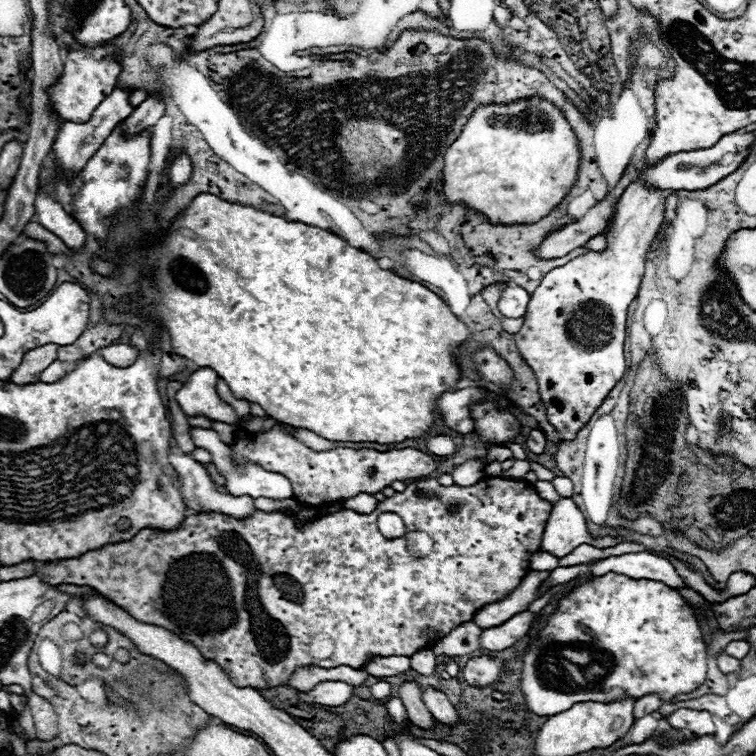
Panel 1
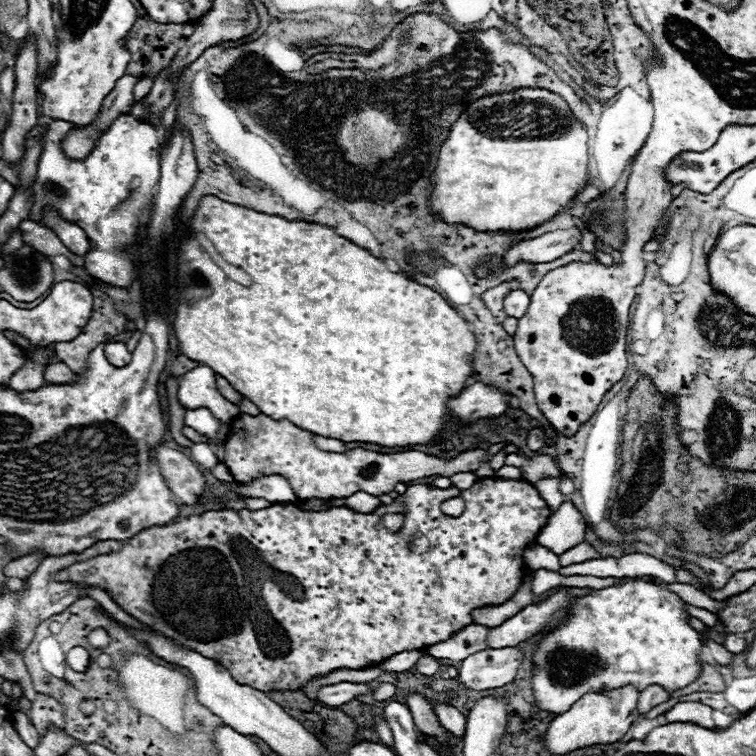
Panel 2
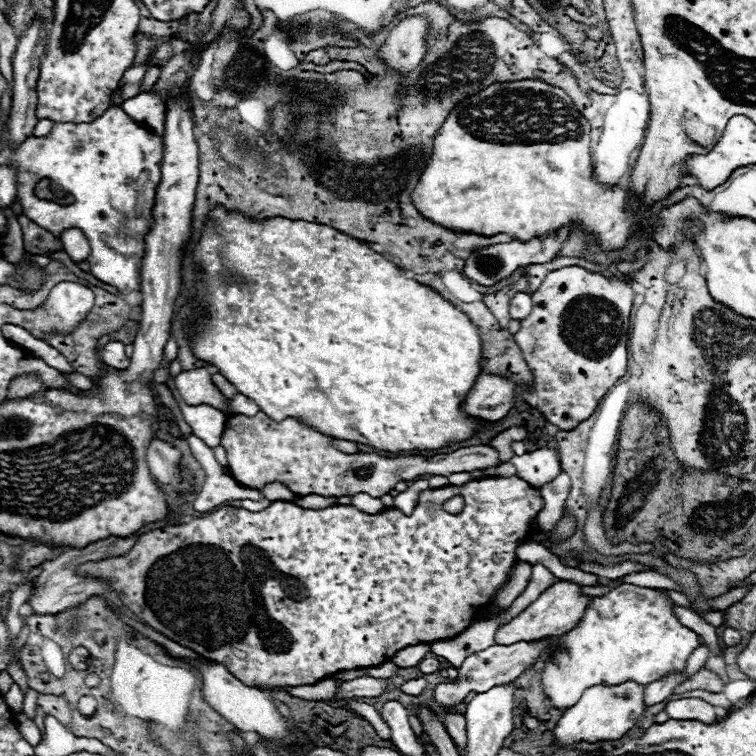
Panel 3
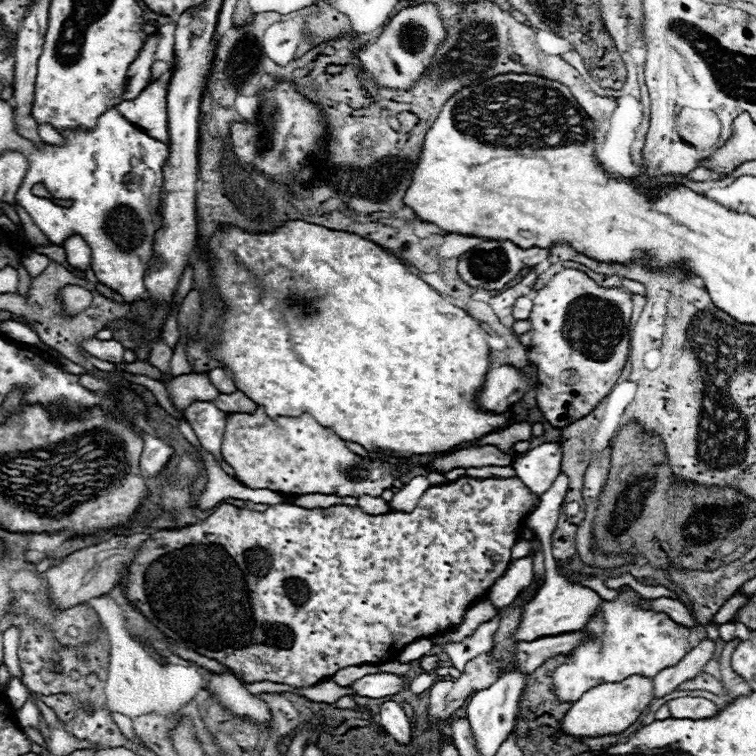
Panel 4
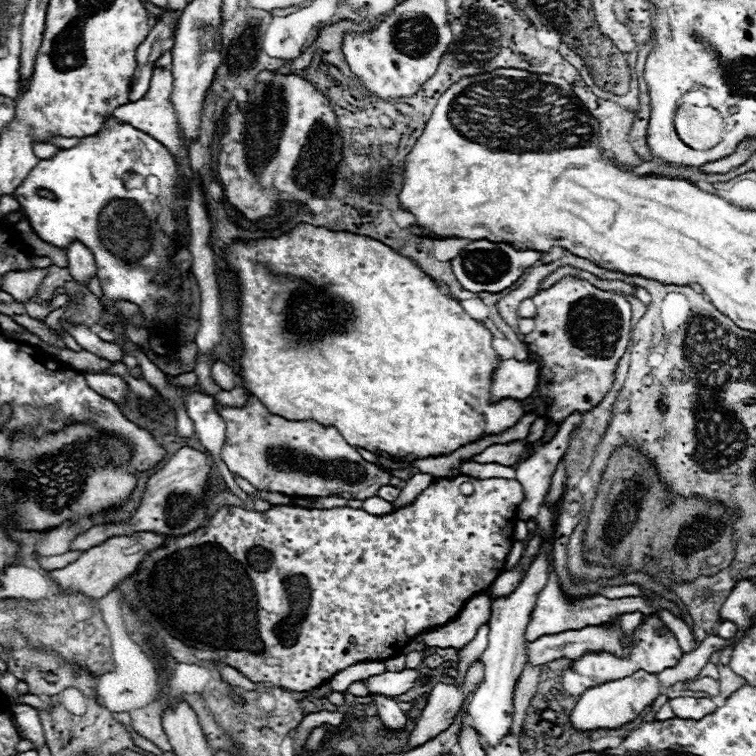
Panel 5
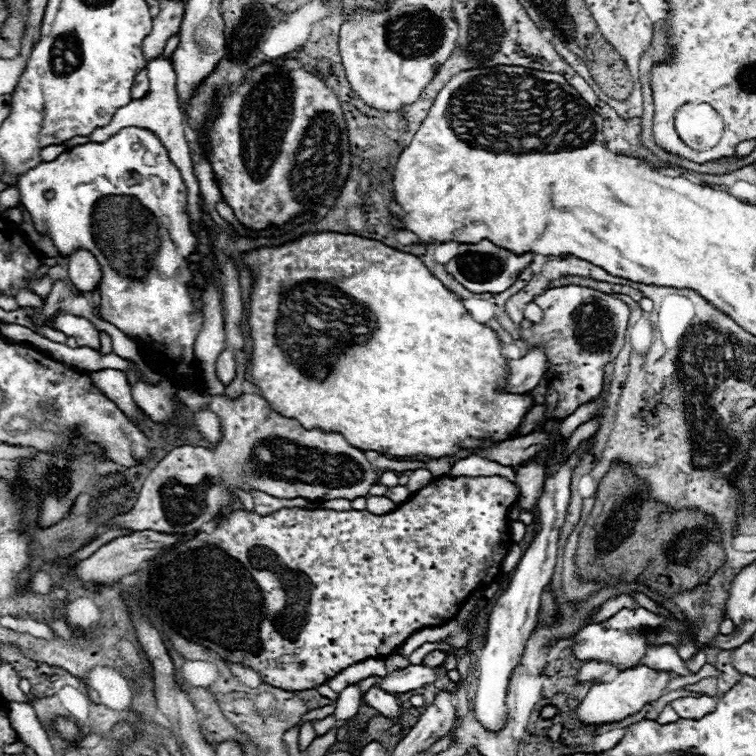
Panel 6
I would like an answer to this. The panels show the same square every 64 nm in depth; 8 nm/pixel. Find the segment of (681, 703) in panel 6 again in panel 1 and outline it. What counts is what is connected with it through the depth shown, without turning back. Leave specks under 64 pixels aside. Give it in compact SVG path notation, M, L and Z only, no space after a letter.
M680 708L674 714L668 716L668 722L672 728L678 730L686 730L690 734L696 736L704 736L704 734L716 734L716 726L712 722L712 716L704 710L686 710Z

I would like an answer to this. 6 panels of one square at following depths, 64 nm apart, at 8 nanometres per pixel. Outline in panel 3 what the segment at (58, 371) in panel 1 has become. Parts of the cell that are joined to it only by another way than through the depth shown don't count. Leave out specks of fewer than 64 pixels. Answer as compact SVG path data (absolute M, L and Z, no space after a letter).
M62 372L62 376L68 380L68 384L72 384L78 390L92 388L92 380L88 376L84 376L84 374L78 374L78 372Z

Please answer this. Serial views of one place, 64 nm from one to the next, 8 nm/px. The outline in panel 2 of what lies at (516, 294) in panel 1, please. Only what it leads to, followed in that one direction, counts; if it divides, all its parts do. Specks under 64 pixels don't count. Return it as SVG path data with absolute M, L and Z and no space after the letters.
M512 290L504 298L504 312L512 318L522 318L528 310L528 304L530 304L530 296L524 290Z

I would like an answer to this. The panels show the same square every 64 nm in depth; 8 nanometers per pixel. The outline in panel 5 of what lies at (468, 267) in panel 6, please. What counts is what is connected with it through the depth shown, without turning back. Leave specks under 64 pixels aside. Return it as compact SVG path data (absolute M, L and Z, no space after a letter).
M476 240L452 260L452 270L458 282L470 292L500 292L504 288L510 288L520 278L520 272L540 262L540 258L542 252L536 250L516 250L506 242L496 244L490 240Z

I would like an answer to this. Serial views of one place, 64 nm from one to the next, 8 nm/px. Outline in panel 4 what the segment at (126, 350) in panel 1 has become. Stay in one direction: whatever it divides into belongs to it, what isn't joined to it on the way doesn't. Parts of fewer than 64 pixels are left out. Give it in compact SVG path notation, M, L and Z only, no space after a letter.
M88 340L84 342L84 348L88 350L88 354L92 354L94 358L112 362L112 364L122 364L124 362L124 346L116 340Z

